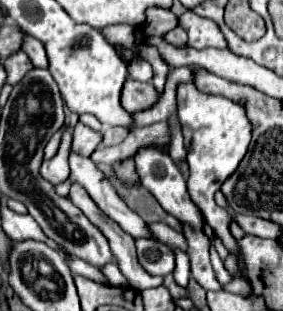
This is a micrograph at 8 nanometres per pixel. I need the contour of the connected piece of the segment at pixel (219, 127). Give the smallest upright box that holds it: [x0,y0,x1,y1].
[176,83,250,255]

